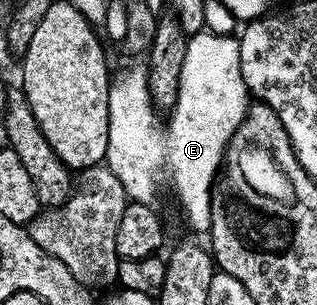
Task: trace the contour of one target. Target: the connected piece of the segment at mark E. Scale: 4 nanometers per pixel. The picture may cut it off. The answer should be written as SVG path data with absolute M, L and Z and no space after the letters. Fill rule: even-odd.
M204 29L187 40L179 96L169 112L171 120L164 135L147 88L146 70L142 66L131 67L112 82L106 166L127 190L128 200L154 204L164 163L171 174L175 195L187 214L188 225L195 231L206 232L211 225L213 184L226 156L227 143L243 124L248 106L249 92L241 77L238 38L234 34L214 35Z

